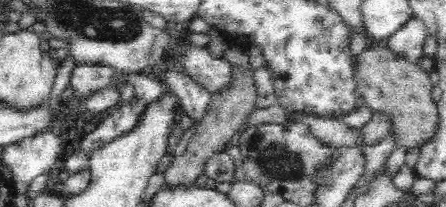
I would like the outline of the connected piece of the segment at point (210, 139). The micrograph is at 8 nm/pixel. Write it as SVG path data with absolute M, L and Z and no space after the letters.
M233 68L233 87L227 91L221 91L212 95L211 102L205 115L195 124L195 134L192 135L186 151L182 156L175 157L170 161L170 166L165 170L165 184L162 188L174 188L177 186L194 185L195 181L205 174L207 159L215 154L225 152L227 142L244 129L243 125L250 113L256 110L256 83L253 73L241 68Z

